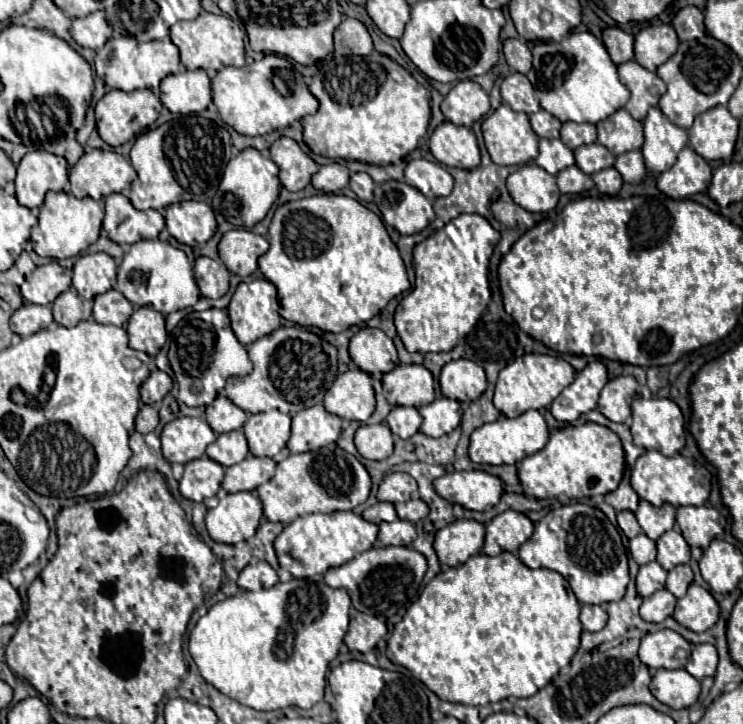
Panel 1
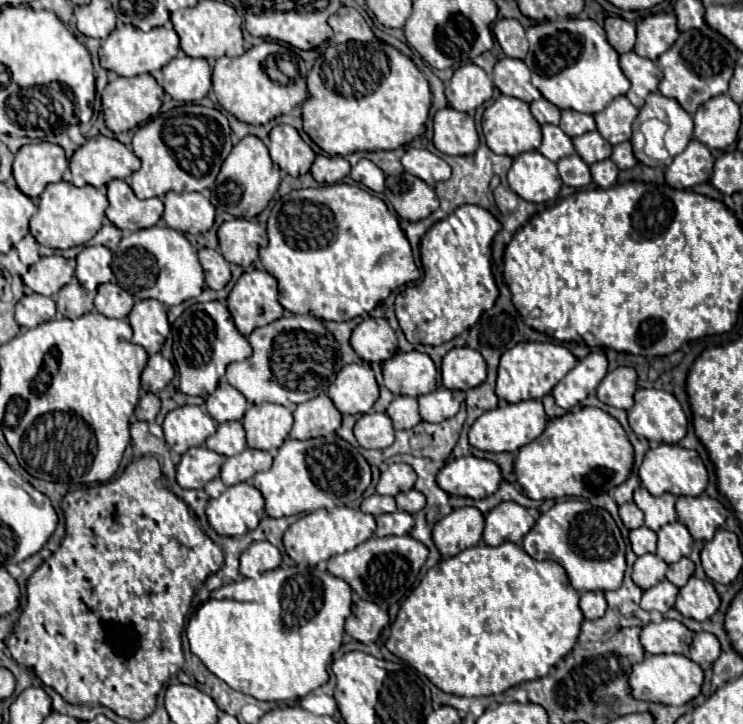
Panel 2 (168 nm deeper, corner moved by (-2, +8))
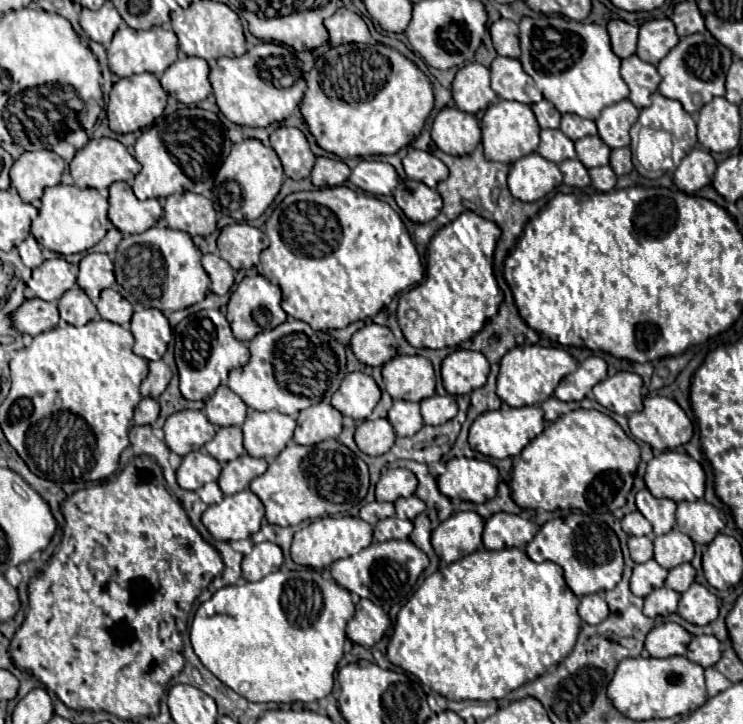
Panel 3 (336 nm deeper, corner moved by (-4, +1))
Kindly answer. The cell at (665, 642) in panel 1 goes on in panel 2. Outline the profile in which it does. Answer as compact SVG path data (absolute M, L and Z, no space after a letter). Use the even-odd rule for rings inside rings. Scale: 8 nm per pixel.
M664 618L658 624L650 622L642 628L640 642L648 654L682 654L690 648L694 632L690 632L682 622Z

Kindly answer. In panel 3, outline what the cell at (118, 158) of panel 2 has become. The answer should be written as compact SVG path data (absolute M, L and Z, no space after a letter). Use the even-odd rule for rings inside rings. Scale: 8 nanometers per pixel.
M90 139L72 159L70 175L82 189L104 189L114 181L132 181L140 163L116 139Z

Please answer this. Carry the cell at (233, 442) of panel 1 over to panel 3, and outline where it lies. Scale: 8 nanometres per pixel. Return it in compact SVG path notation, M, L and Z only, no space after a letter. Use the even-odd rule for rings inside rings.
M220 427L212 441L204 445L204 449L218 459L222 465L240 457L244 453L242 445L242 429L240 427Z

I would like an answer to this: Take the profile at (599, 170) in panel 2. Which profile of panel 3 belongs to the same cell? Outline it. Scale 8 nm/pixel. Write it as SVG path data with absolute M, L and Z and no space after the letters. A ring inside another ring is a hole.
M604 165L604 167L592 167L588 173L592 177L592 185L598 191L612 191L614 189L614 185L616 185L616 173L612 171L612 167L608 167L608 165Z

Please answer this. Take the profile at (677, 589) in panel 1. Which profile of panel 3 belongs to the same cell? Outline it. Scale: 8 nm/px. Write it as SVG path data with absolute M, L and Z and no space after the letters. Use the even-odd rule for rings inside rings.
M684 563L684 565L678 565L674 569L668 571L668 577L666 577L666 585L678 593L684 593L692 583L694 583L694 567L690 563Z

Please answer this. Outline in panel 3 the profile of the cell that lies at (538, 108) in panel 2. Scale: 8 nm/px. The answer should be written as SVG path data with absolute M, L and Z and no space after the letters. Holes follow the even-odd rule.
M542 99L540 103L532 105L532 111L534 111L534 115L538 119L538 125L542 129L556 129L560 125L560 113L550 101Z

